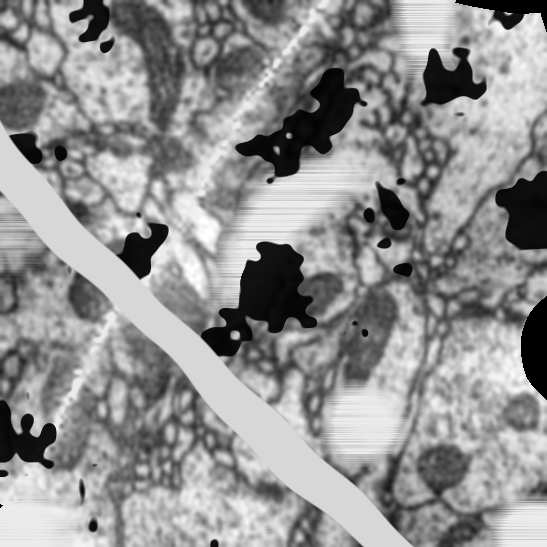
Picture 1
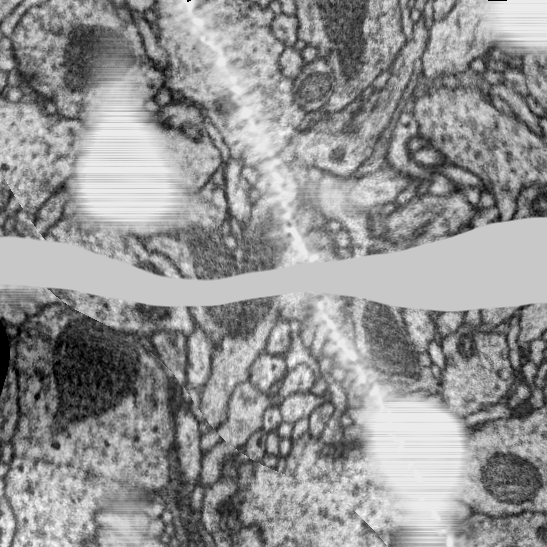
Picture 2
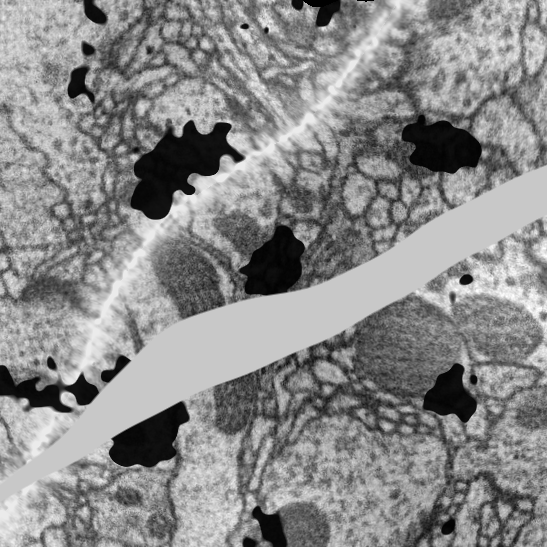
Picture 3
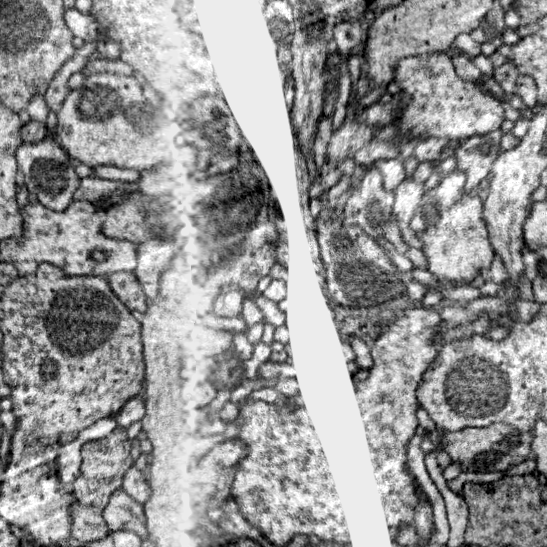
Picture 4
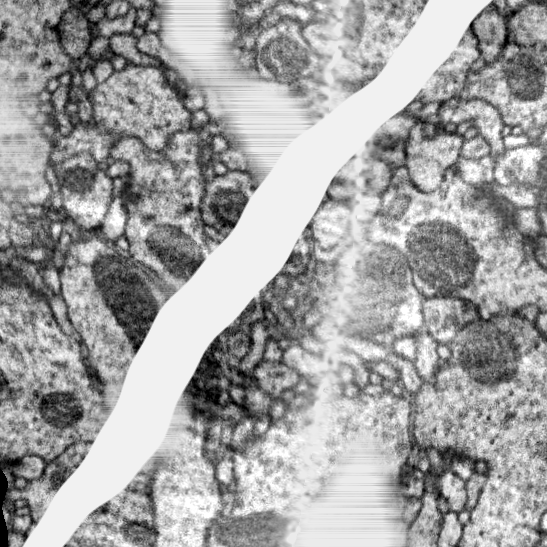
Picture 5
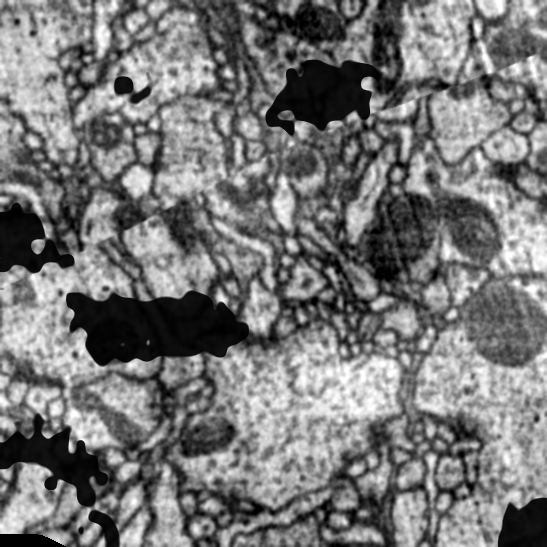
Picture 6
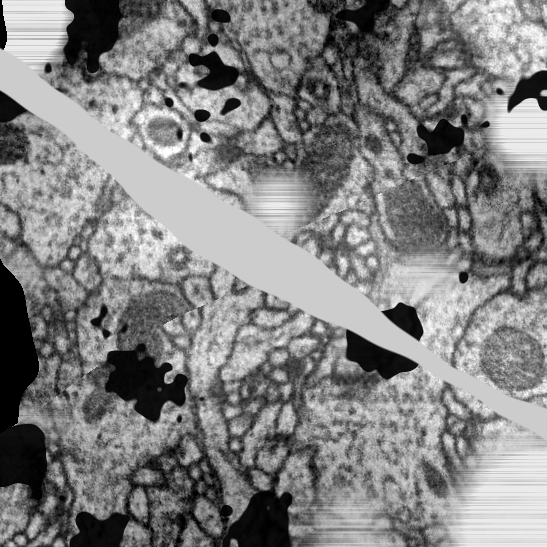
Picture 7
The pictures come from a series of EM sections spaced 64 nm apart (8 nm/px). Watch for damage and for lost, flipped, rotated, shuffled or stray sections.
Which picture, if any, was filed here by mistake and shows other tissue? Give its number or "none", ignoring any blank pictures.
none

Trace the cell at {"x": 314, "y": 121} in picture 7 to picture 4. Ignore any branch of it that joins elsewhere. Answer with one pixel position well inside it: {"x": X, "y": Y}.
{"x": 223, "y": 162}

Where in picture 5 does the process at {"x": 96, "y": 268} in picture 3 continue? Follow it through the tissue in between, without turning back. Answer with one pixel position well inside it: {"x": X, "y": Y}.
{"x": 52, "y": 276}

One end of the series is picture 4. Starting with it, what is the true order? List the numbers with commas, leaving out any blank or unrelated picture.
4, 7, 2, 6, 1, 5, 3

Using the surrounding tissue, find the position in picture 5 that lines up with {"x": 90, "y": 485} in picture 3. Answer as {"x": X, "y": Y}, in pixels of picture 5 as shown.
{"x": 29, "y": 481}

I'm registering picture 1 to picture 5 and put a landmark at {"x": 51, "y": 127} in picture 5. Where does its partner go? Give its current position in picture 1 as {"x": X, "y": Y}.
{"x": 416, "y": 176}

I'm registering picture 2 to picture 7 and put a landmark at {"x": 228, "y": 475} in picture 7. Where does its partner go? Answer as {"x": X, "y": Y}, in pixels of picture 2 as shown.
{"x": 191, "y": 533}

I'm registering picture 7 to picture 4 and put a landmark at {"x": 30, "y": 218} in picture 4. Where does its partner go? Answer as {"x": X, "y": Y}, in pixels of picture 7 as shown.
{"x": 124, "y": 212}

